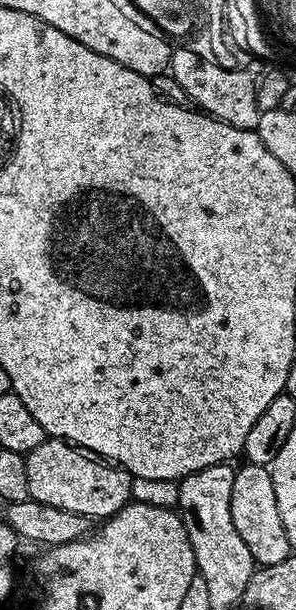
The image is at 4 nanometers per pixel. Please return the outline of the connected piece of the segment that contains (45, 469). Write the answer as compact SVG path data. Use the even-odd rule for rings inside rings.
M46 437L45 442L39 444L39 448L25 455L25 463L27 464L29 496L39 500L39 504L52 504L55 508L67 508L67 512L79 512L79 516L87 516L91 520L104 520L119 513L129 505L134 497L135 479L129 471L74 446L72 442Z

